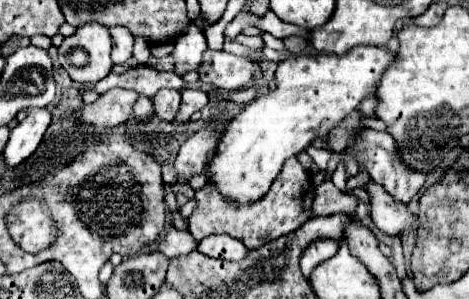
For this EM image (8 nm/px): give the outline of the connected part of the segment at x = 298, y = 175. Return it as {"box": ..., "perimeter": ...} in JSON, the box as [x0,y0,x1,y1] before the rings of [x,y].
{"box":[188,157,316,249],"perimeter":[[[296,157],[288,159],[288,163],[284,163],[280,175],[274,179],[270,191],[264,197],[260,197],[258,201],[246,203],[246,205],[226,199],[216,189],[214,183],[206,183],[206,187],[196,191],[196,195],[194,195],[198,199],[198,207],[194,209],[194,213],[188,219],[190,233],[196,241],[200,241],[212,233],[224,233],[224,235],[230,235],[230,237],[242,241],[248,249],[256,249],[272,239],[278,239],[282,235],[288,235],[290,231],[296,231],[308,219],[312,219],[314,217],[314,211],[312,211],[314,195],[316,195],[316,189],[312,185],[312,179]]]}

